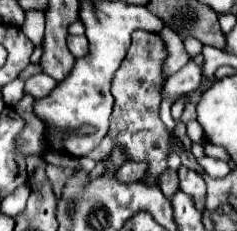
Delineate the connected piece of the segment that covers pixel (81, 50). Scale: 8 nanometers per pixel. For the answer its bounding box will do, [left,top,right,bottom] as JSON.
[67,35,87,57]

